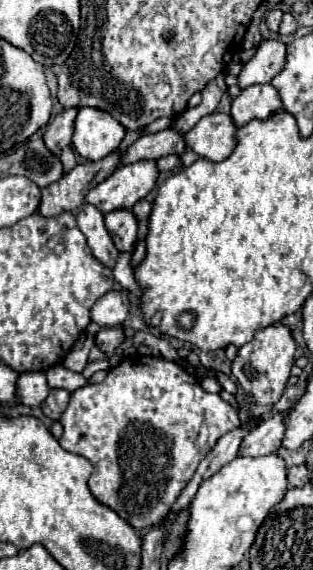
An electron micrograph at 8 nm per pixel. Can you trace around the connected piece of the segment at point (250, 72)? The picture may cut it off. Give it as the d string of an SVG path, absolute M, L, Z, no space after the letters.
M268 39L260 43L256 55L242 65L238 73L238 87L246 89L256 83L270 83L272 77L284 65L284 53L286 53L286 45L278 39Z

